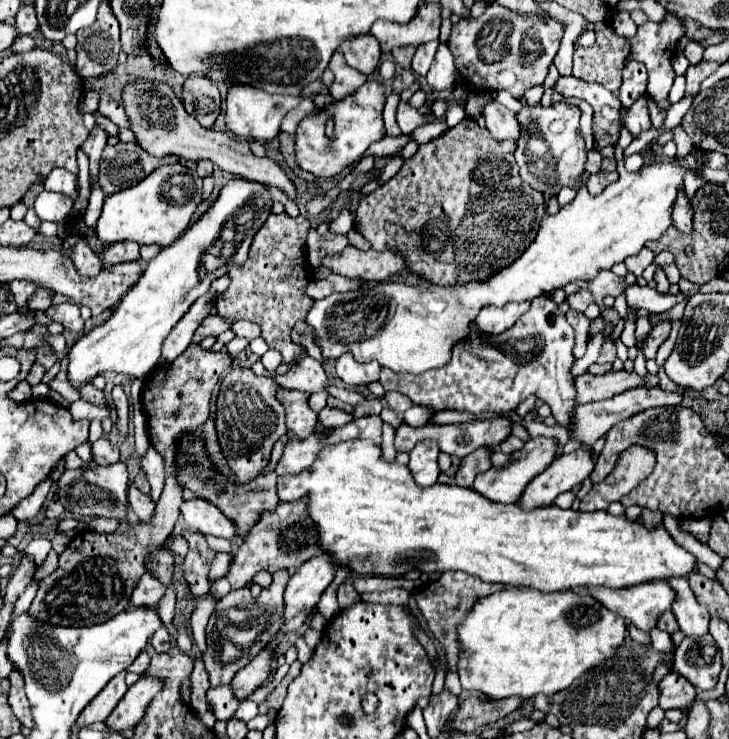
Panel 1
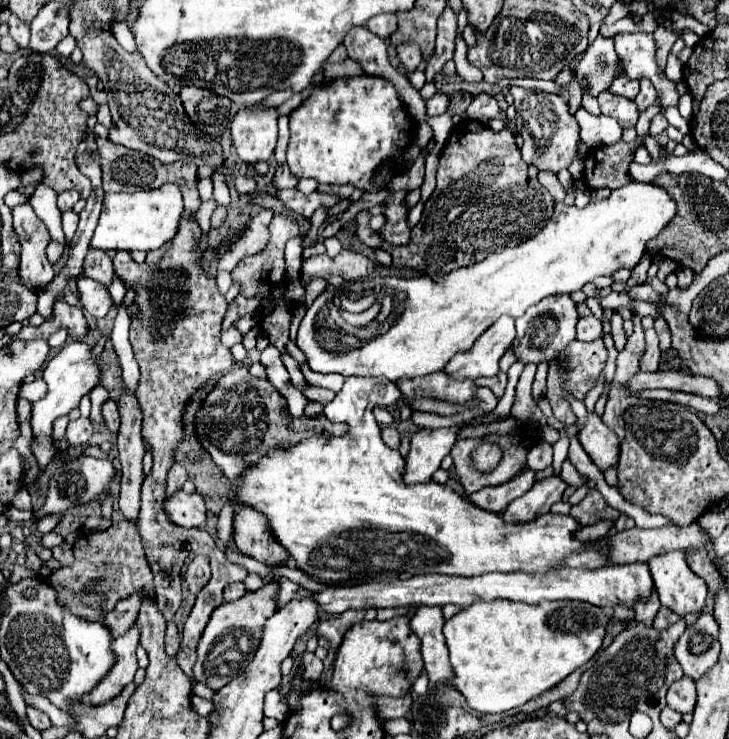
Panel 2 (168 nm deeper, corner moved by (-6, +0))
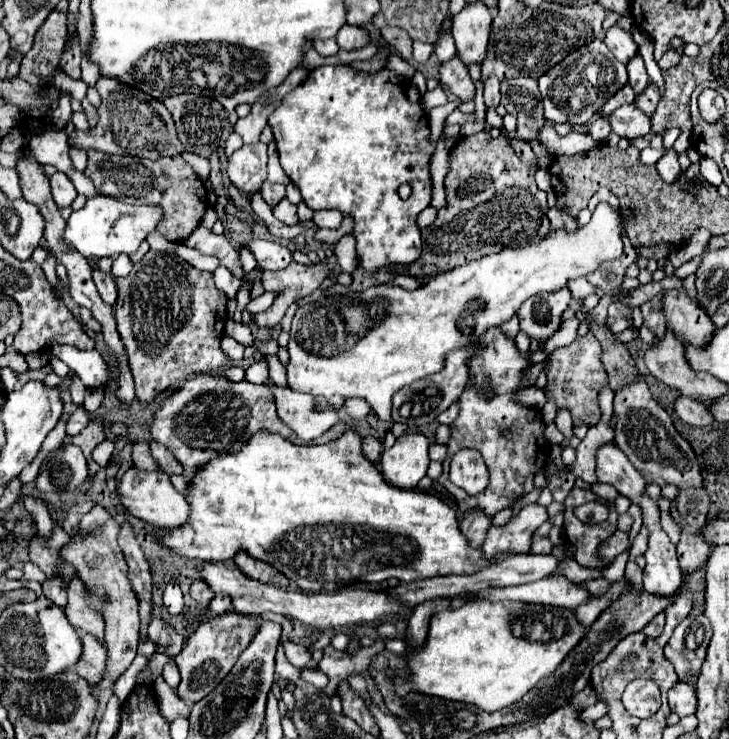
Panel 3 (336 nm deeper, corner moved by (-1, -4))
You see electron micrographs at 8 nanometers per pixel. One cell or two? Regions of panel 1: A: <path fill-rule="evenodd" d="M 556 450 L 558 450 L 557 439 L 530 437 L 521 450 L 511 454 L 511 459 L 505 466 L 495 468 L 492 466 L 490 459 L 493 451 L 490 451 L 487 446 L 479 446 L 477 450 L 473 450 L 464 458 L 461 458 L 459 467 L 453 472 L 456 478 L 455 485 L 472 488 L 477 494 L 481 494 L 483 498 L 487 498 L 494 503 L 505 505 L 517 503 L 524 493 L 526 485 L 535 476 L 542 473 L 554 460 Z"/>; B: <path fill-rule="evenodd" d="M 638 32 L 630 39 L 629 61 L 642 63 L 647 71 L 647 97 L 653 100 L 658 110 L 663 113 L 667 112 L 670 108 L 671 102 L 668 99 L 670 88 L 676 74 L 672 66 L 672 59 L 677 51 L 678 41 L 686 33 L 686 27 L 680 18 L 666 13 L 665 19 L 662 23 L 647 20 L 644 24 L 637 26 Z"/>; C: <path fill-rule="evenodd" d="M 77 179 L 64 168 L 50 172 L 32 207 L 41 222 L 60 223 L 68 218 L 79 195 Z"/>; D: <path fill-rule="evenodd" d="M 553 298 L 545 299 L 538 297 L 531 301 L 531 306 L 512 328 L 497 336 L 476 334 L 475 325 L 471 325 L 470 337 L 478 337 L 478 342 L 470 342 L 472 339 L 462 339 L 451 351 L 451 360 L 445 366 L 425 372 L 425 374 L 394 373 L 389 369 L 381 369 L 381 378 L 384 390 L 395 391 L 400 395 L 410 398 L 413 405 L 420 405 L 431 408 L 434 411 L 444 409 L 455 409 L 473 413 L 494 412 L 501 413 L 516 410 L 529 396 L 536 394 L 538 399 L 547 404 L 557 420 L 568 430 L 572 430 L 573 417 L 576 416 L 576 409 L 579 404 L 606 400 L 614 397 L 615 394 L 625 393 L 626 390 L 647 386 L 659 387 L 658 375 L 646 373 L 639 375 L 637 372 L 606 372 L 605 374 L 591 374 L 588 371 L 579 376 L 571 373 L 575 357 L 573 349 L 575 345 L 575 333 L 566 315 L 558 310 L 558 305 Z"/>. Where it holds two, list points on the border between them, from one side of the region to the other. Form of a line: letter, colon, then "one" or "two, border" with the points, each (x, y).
A: two, border (492, 467), (484, 472), (480, 472), (473, 479), (472, 487)
B: one
C: two, border (44, 189), (65, 193), (73, 202)
D: two, border (575, 376), (573, 385), (576, 390), (576, 399), (580, 403)

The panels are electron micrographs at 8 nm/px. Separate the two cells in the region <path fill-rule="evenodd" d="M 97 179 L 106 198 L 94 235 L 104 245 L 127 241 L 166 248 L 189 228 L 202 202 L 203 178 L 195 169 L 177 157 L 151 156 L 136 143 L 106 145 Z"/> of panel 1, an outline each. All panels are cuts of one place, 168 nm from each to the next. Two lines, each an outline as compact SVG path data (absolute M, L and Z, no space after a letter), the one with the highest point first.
M134 143L106 145L99 163L98 182L106 197L138 185L160 166L179 163L177 157L158 158Z
M184 162L160 166L138 185L105 198L94 235L104 245L127 241L138 245L158 244L166 248L185 233L192 215L198 213L202 184L203 178Z

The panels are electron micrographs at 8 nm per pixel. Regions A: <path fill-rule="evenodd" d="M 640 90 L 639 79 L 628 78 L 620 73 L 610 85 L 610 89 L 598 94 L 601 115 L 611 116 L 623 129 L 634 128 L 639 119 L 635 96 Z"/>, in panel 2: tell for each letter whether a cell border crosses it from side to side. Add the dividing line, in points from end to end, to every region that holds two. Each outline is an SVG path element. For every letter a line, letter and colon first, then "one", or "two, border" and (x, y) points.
A: two, border (610, 89), (612, 93), (618, 96), (632, 99)

